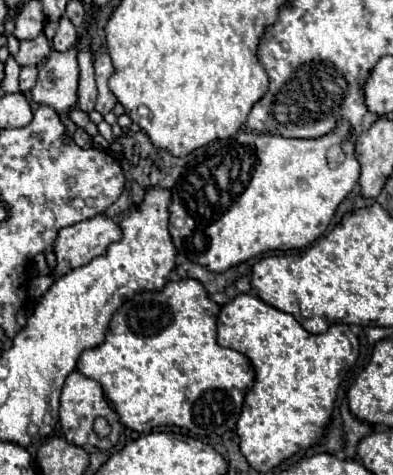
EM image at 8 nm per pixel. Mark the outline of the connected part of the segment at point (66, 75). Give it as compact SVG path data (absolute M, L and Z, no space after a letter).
M76 46L66 54L50 52L38 72L38 82L32 88L32 100L44 106L52 106L58 112L68 112L76 106L78 96L78 62Z

